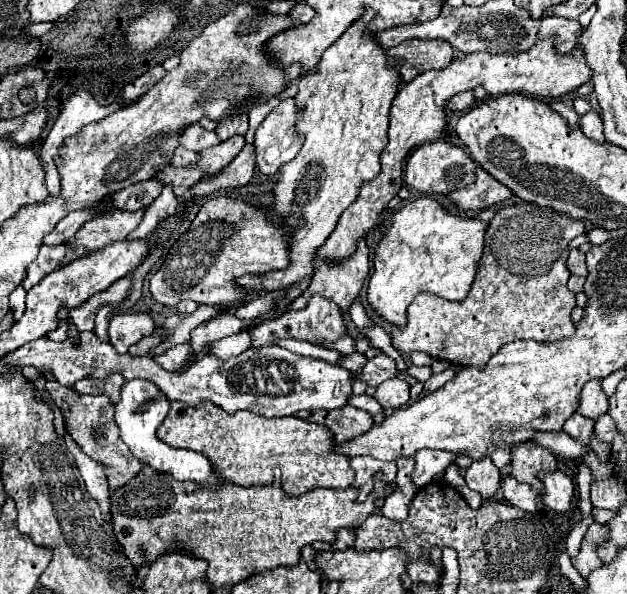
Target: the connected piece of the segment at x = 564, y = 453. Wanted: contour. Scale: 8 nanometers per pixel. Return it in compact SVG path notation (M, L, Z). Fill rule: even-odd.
M560 429L560 431L534 431L534 437L530 439L530 443L548 449L558 459L564 459L564 461L582 459L588 453L586 443L580 439L574 439L564 429Z

